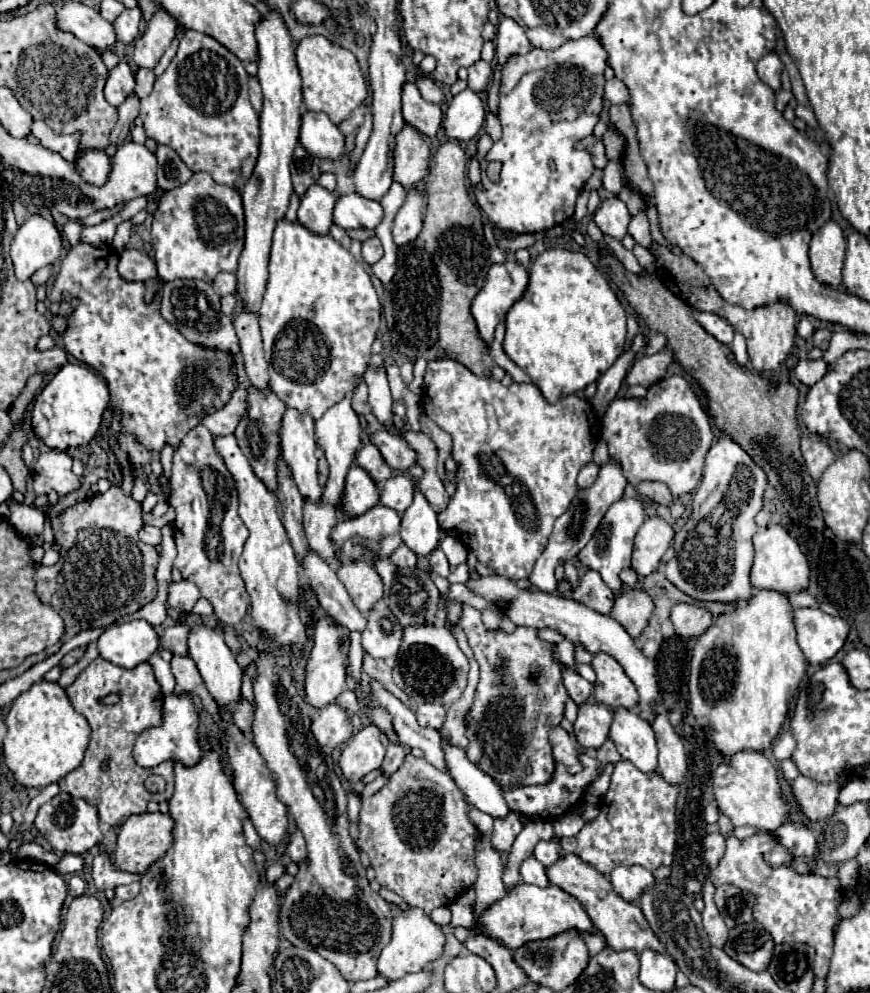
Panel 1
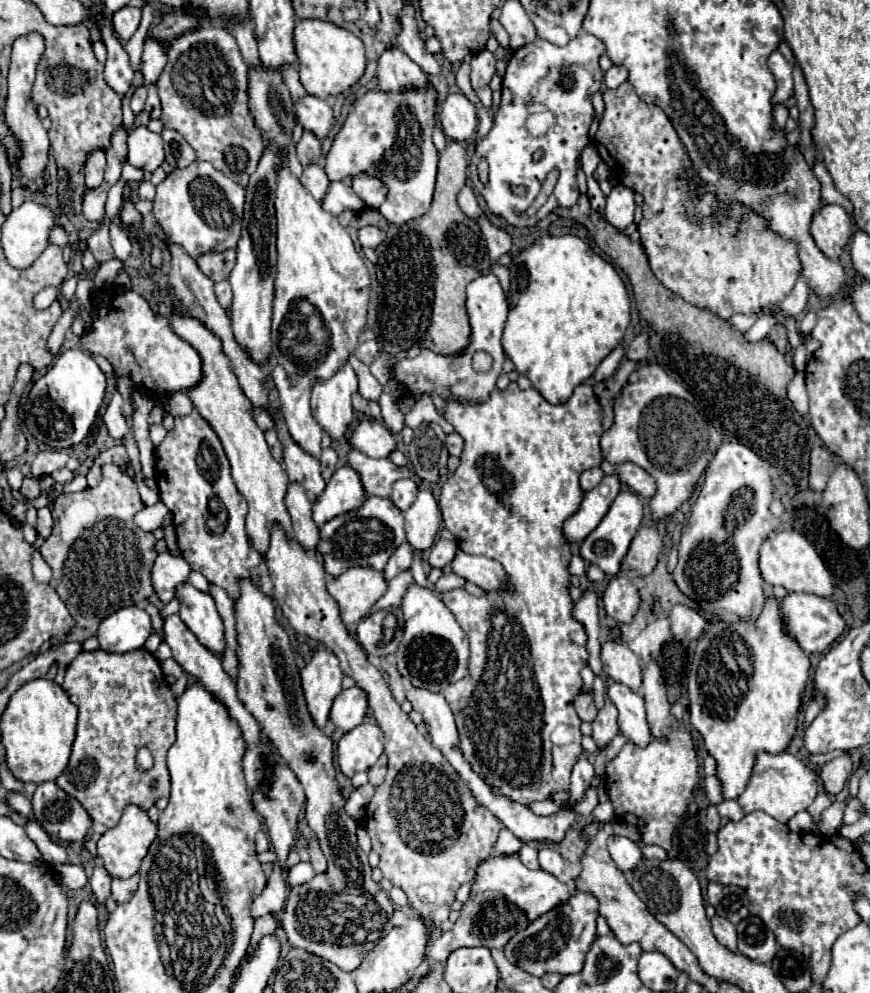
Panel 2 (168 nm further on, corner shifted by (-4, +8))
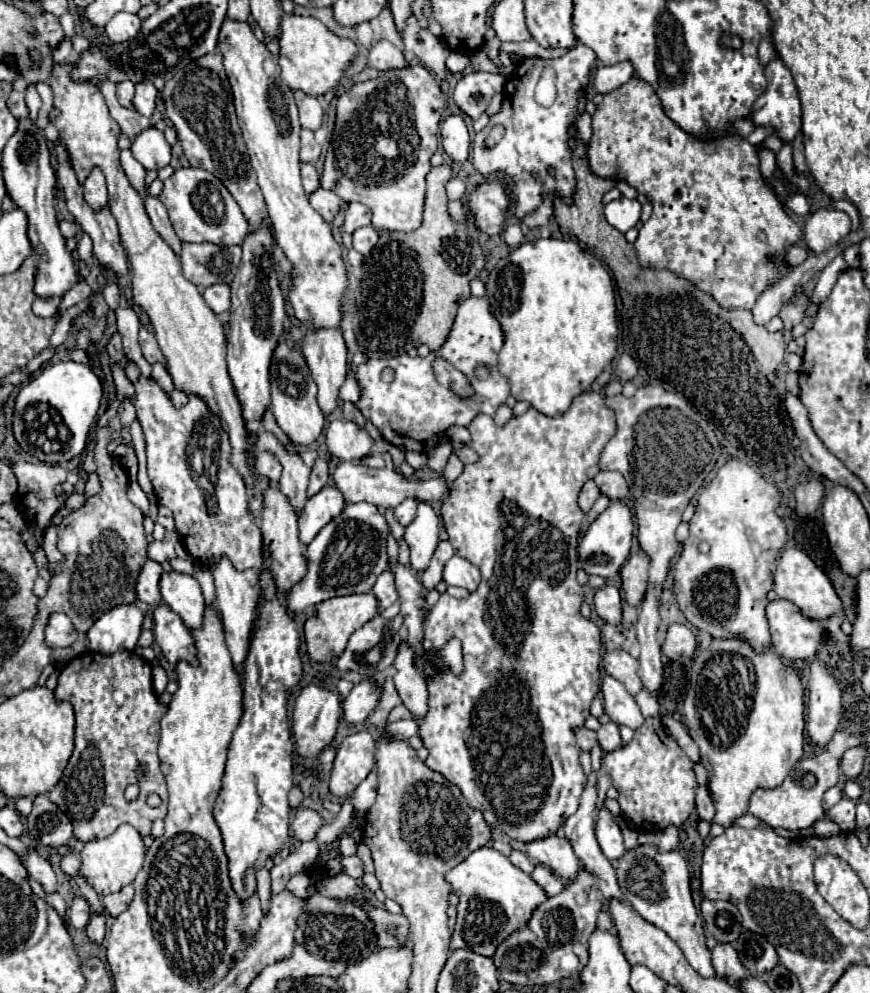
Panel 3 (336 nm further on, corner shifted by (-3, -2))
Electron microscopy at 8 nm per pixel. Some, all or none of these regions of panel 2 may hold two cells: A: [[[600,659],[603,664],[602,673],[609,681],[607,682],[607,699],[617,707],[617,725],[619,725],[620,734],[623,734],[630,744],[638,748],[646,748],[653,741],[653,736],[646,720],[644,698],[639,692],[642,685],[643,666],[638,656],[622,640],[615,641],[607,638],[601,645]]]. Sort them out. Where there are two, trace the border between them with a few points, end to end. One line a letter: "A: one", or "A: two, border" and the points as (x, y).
A: two, border (609, 681), (619, 681), (632, 691), (638, 692)

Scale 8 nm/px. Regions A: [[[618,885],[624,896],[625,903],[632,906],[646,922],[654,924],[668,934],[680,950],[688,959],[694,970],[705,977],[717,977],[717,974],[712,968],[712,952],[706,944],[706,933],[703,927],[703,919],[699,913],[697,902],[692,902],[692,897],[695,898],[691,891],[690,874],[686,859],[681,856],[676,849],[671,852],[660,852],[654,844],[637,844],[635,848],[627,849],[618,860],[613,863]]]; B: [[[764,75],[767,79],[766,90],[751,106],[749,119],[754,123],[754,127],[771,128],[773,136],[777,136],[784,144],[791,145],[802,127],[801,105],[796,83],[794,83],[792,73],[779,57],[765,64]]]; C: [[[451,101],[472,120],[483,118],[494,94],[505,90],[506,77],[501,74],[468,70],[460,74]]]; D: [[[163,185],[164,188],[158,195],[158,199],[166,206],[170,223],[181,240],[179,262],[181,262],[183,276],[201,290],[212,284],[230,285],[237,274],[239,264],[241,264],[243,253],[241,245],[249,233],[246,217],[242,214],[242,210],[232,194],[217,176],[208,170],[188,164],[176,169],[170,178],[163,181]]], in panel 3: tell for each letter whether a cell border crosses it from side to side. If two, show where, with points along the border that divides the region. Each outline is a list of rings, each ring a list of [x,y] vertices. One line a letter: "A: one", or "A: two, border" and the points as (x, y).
A: one
B: one
C: one
D: two, border (181, 242), (209, 241), (218, 245), (232, 245), (236, 243), (240, 245)

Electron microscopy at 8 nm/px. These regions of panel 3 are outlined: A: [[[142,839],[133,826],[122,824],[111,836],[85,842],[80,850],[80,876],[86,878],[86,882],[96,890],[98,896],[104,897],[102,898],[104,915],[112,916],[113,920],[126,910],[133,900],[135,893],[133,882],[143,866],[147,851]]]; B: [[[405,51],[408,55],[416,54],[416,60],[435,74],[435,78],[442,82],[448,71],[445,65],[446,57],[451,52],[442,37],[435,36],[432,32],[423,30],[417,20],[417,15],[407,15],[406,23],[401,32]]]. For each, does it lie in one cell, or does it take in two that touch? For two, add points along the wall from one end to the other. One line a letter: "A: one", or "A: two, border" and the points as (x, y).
A: two, border (132, 883), (127, 883), (117, 891), (103, 896)
B: one

